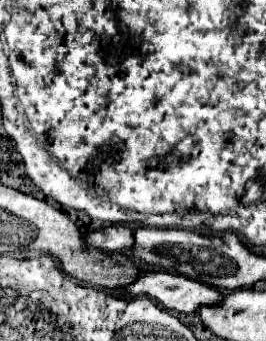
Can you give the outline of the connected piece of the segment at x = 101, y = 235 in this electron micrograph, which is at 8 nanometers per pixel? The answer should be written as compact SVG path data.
M112 225L108 229L94 231L86 237L90 245L96 245L98 249L104 251L120 251L120 249L130 249L134 245L134 229L122 227L122 225Z

